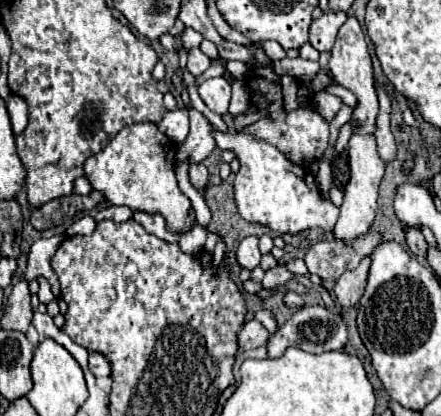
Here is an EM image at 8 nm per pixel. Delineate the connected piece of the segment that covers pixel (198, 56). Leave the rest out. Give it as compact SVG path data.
M195 47L195 49L191 49L189 51L189 59L187 59L187 71L193 75L193 77L199 77L199 75L203 75L203 71L209 67L209 57L199 49L199 47Z

